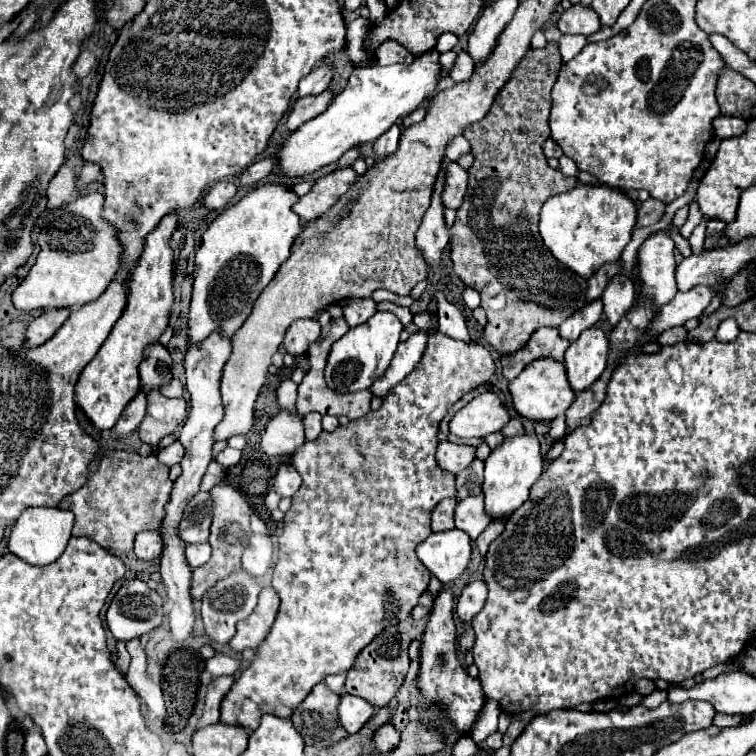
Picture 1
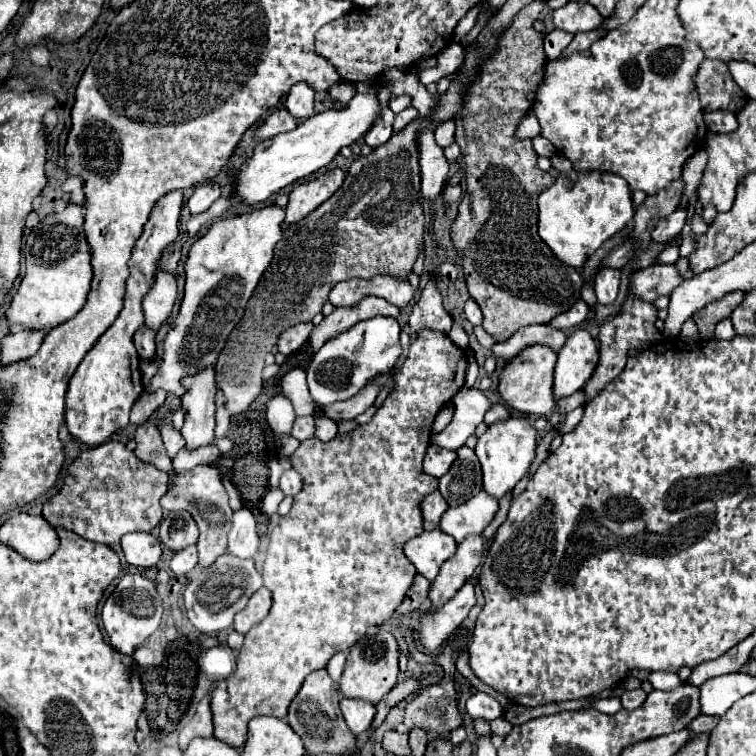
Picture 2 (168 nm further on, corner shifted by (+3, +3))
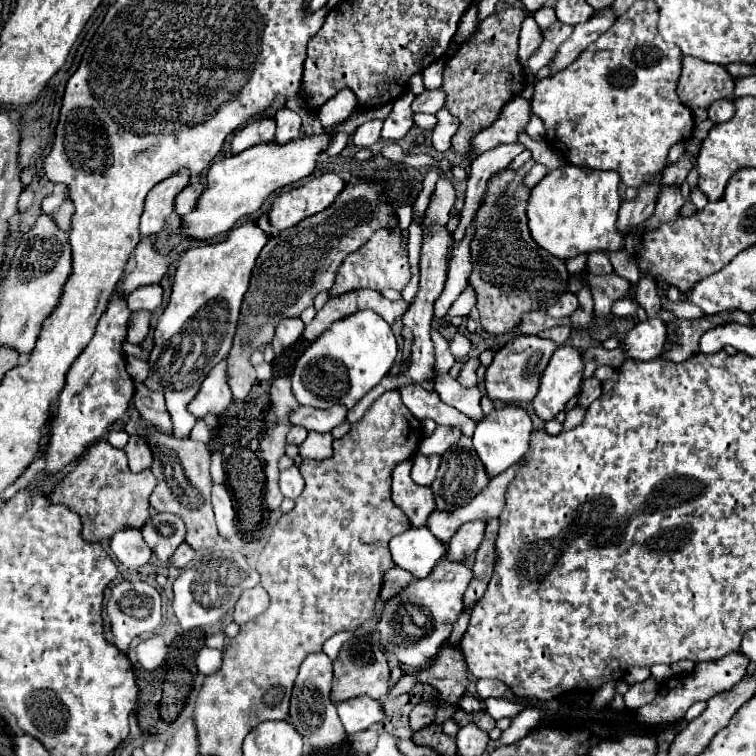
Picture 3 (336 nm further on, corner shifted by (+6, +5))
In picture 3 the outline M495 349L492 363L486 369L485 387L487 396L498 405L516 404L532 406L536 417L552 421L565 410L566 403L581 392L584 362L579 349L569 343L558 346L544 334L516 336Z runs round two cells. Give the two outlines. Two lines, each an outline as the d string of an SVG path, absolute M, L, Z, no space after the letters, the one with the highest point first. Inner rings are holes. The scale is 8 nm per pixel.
M544 334L516 336L514 340L508 339L506 342L508 345L502 347L502 344L494 350L493 361L486 369L484 383L487 396L498 405L512 403L526 408L536 397L540 376L559 346Z
M569 343L556 348L540 376L538 392L531 402L536 417L548 422L564 411L570 398L581 392L583 371L579 349Z

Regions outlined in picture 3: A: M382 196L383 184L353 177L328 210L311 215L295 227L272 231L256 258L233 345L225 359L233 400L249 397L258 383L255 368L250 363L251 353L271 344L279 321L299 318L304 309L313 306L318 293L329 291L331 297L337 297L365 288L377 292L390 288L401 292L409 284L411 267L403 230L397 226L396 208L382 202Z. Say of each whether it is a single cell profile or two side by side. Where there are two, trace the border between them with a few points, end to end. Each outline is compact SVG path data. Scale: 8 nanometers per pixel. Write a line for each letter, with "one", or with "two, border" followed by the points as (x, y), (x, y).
A: two, border (396, 226), (383, 227), (376, 230), (355, 251), (348, 254), (339, 264), (329, 290)

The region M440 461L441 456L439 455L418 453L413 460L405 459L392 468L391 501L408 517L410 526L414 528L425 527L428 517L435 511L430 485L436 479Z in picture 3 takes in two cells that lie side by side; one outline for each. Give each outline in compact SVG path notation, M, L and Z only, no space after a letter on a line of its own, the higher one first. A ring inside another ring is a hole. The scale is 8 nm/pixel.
M418 453L413 457L413 467L411 470L411 479L416 485L429 487L434 479L440 466L441 456L439 455L422 455Z
M405 459L392 468L391 501L408 517L410 526L420 528L426 526L428 517L435 511L435 502L433 502L433 493L430 486L424 487L413 483L411 479L412 467L413 460Z

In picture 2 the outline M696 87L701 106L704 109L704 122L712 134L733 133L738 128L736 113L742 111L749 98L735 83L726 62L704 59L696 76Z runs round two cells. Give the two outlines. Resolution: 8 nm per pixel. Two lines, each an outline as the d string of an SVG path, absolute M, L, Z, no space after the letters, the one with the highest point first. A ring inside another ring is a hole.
M704 59L696 76L696 87L704 112L742 111L749 98L735 83L726 62Z
M723 110L704 112L704 122L712 134L733 133L738 128L736 114Z

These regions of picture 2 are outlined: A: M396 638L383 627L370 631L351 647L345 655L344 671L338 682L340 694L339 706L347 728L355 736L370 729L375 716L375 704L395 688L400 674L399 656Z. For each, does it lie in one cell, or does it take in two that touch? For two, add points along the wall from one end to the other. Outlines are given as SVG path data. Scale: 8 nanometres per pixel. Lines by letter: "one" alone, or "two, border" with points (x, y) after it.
A: two, border (342, 696), (362, 698), (374, 704)

